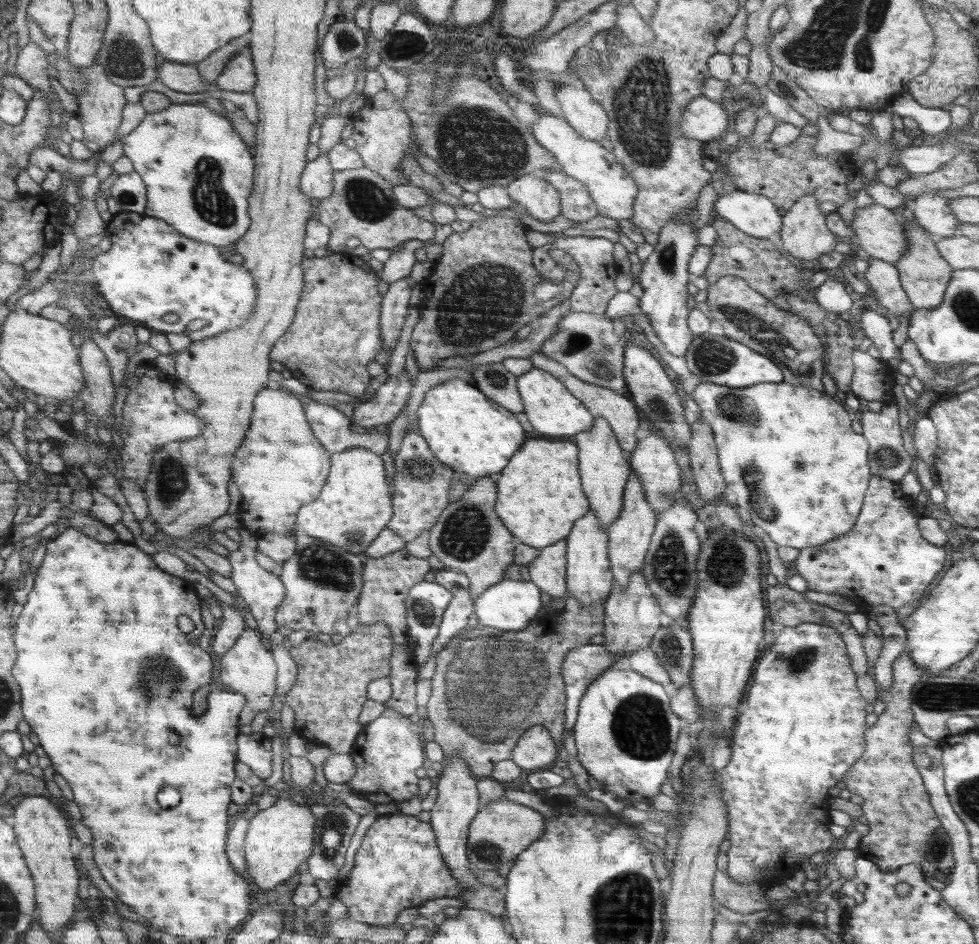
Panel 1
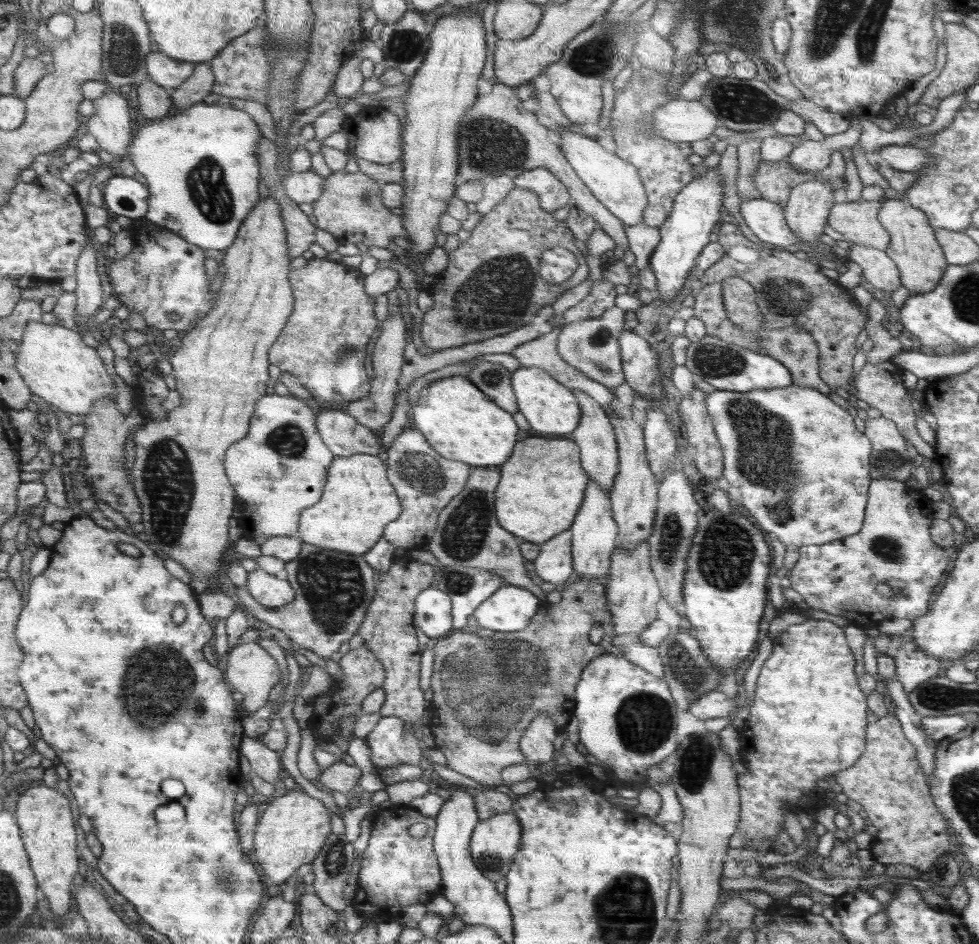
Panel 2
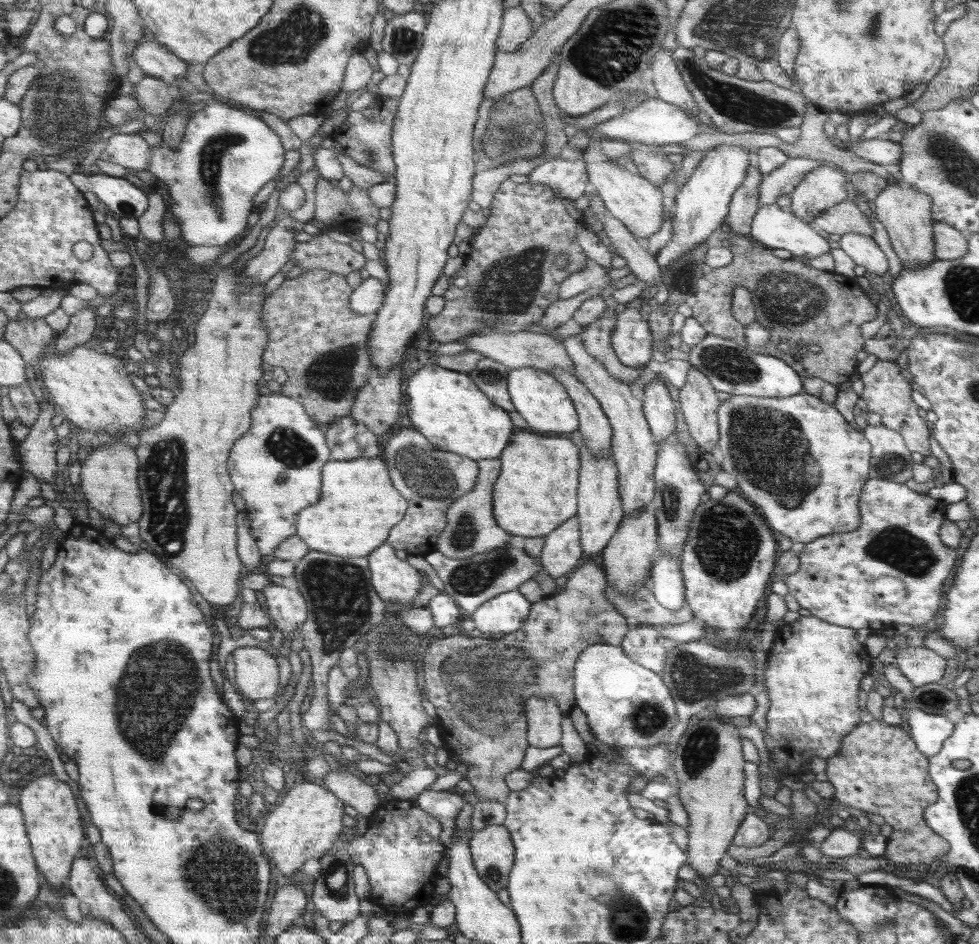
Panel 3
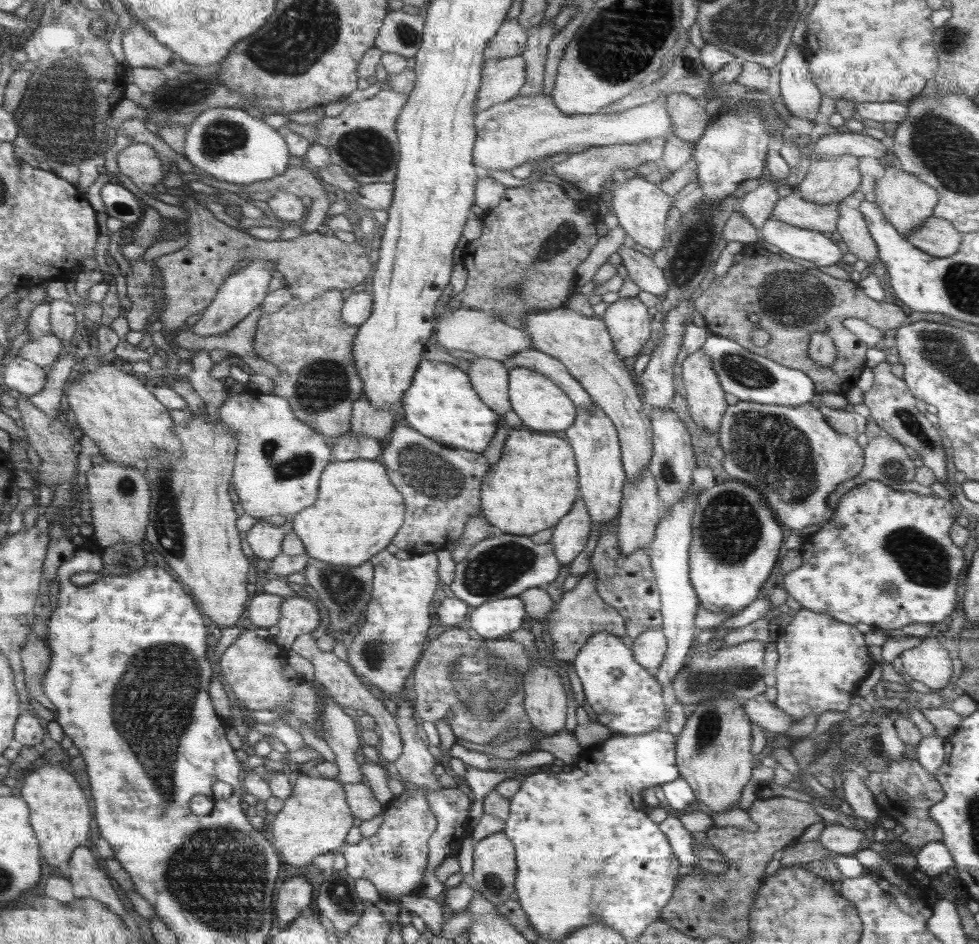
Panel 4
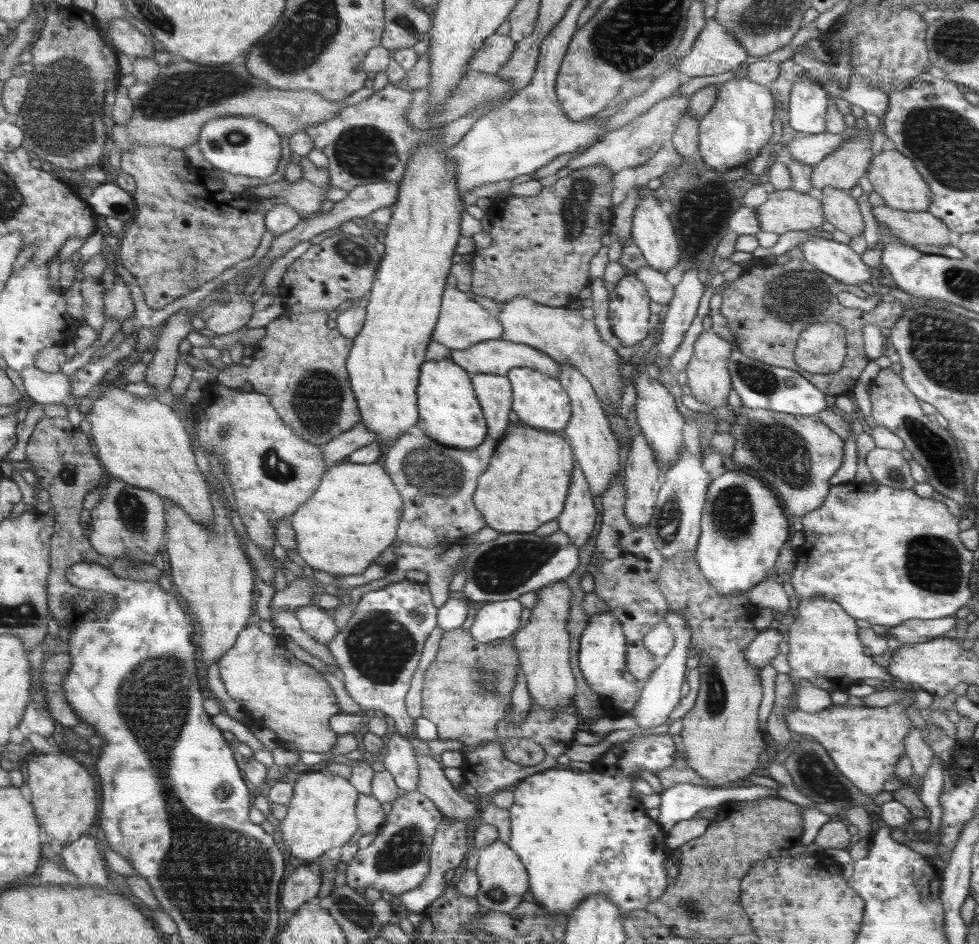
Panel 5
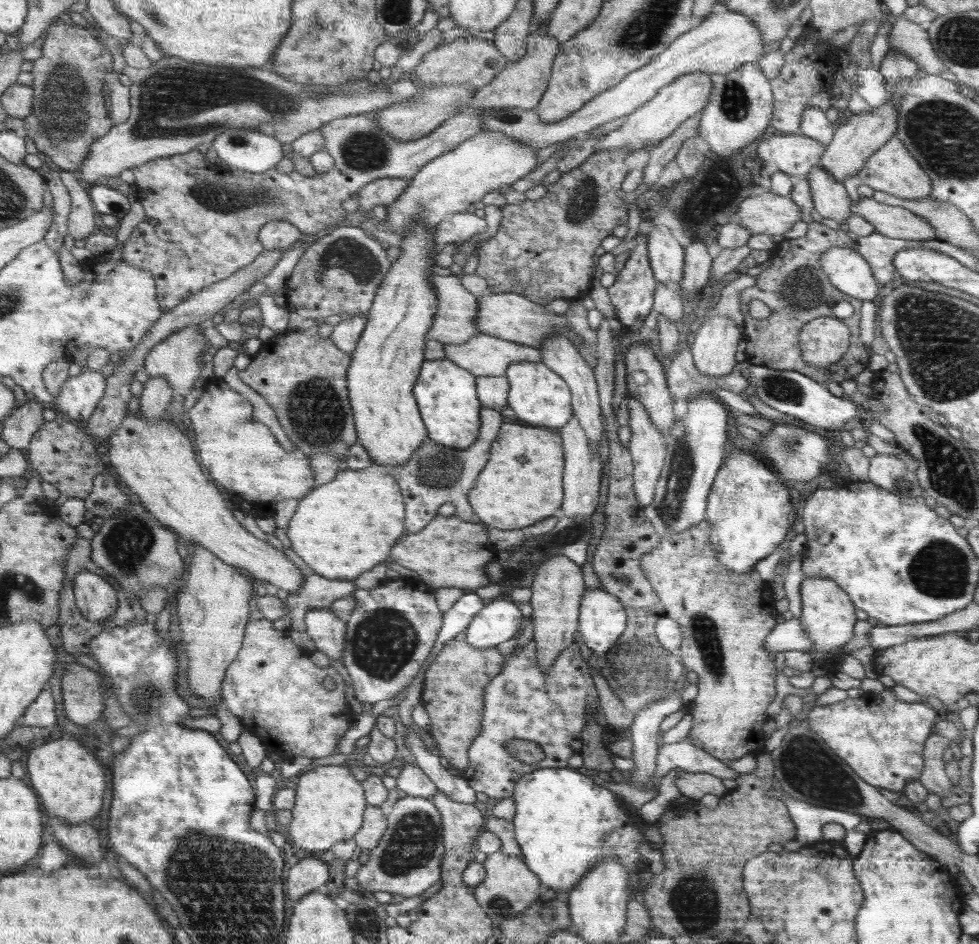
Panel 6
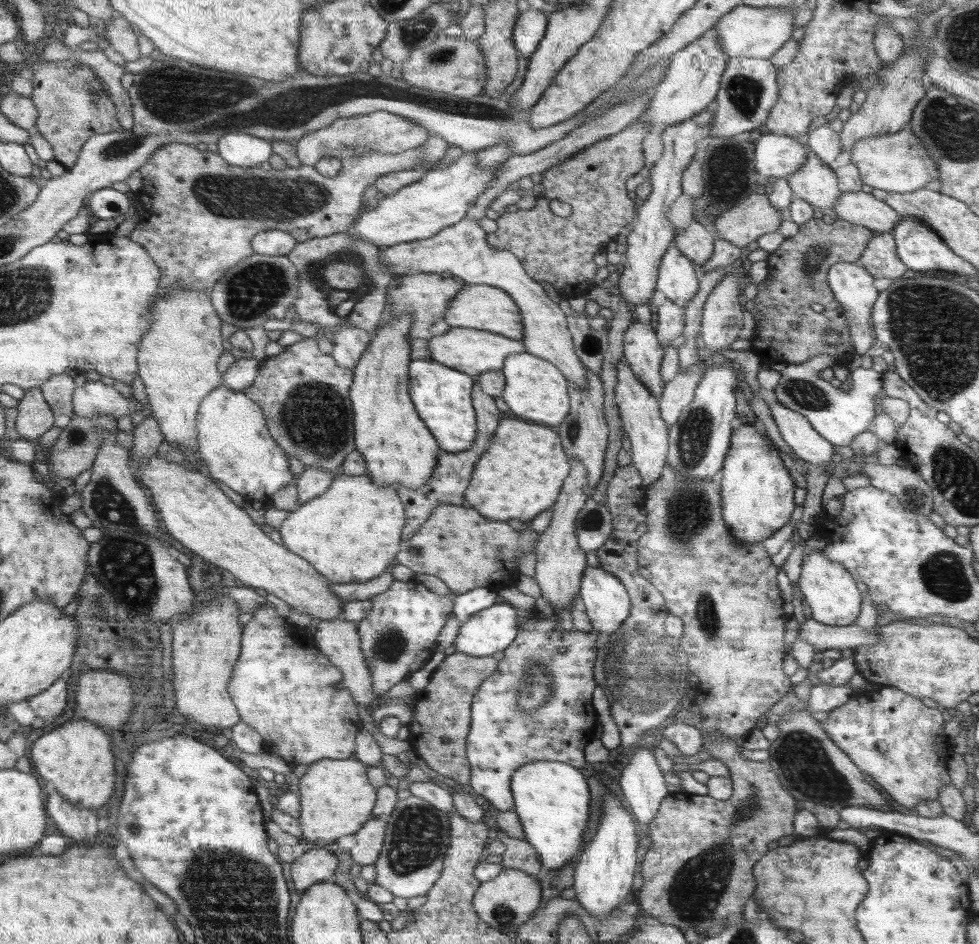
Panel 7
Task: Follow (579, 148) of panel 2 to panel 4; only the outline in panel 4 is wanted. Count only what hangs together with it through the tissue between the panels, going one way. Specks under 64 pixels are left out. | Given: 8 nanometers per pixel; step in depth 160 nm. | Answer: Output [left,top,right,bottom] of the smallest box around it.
[610,173,676,253]

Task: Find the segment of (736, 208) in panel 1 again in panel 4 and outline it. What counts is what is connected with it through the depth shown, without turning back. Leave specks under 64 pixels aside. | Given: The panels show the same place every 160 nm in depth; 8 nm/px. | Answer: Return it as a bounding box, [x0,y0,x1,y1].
[758,218,844,267]

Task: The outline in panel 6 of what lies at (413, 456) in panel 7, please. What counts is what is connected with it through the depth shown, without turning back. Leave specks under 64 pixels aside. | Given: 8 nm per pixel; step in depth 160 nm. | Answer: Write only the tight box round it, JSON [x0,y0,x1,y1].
[348,221,438,467]

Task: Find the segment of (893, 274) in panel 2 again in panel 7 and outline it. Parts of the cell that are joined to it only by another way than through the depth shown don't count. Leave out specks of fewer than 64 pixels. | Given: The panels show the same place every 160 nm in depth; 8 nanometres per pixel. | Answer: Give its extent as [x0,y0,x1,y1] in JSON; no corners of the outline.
[787,152,843,211]

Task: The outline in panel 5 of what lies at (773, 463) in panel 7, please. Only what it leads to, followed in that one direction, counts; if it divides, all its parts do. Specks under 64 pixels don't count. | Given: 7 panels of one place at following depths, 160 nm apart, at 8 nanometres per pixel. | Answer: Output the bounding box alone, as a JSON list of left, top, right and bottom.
[695,469,789,596]

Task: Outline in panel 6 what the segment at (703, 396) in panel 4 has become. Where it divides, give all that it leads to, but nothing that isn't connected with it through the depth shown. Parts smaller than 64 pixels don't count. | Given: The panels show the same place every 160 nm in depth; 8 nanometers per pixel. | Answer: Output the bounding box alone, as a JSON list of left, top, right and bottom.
[691,315,743,376]

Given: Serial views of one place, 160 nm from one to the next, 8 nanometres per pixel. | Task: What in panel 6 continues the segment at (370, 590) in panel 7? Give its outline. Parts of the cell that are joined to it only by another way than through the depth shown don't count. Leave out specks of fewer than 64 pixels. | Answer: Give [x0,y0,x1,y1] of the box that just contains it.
[288,573,357,631]

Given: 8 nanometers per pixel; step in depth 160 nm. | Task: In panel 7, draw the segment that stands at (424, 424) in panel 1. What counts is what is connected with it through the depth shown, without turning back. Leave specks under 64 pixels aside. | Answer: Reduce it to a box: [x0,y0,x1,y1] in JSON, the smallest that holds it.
[409,359,478,453]

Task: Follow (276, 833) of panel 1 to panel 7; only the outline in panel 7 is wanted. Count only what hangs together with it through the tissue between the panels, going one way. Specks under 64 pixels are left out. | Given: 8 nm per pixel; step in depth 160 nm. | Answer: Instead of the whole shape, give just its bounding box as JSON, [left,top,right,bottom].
[296,759,378,848]

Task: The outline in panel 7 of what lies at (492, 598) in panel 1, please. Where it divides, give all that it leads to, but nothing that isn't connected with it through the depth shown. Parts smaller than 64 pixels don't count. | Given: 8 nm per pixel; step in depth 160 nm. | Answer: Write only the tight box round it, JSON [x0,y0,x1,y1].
[453,601,520,656]

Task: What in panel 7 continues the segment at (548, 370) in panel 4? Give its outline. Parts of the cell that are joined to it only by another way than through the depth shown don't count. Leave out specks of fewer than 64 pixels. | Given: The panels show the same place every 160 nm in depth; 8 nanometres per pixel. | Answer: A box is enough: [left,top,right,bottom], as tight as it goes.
[428,327,526,376]

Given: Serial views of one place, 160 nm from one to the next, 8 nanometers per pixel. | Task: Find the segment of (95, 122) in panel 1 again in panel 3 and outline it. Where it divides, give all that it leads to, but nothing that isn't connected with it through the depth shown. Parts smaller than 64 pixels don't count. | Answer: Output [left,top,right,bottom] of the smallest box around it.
[99,133,153,171]

